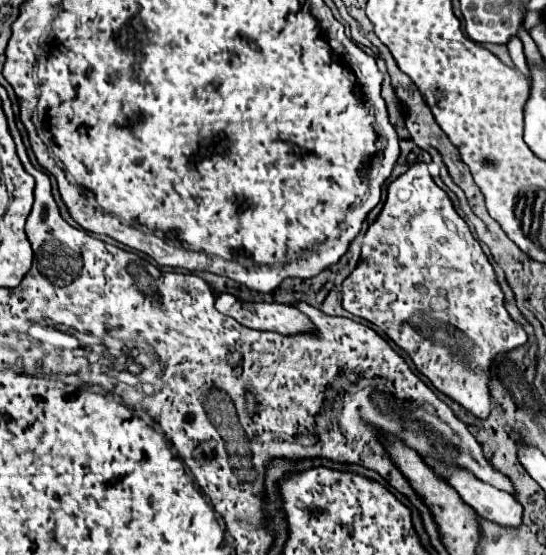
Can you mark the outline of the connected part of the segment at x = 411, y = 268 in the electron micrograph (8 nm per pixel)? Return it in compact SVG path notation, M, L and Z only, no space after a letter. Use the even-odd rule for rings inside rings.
M414 163L406 173L394 179L388 185L386 203L388 207L382 207L382 213L370 223L364 235L362 255L356 269L342 285L342 305L352 315L376 325L398 347L402 347L412 357L420 373L424 373L440 393L460 403L472 415L486 419L492 409L488 385L492 379L490 367L494 355L508 353L524 345L528 335L504 309L504 293L496 281L492 263L484 255L466 221L456 213L450 197L434 183L426 163ZM434 297L442 297L436 301L442 301L446 307L444 311L436 311L432 307Z

